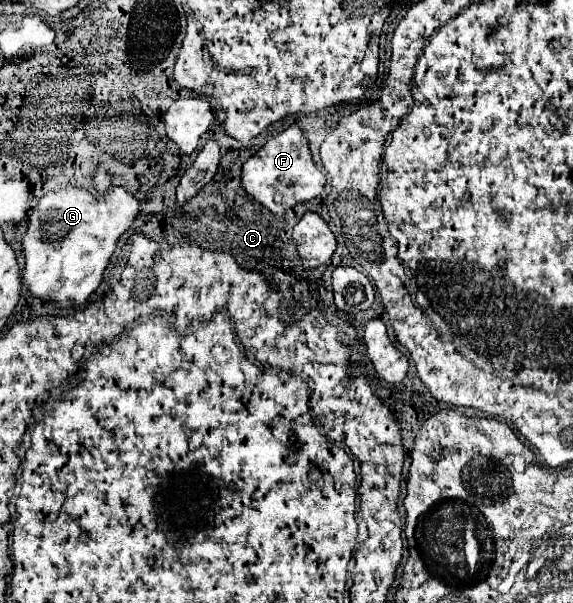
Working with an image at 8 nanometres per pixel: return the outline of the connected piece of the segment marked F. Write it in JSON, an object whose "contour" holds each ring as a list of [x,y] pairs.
{"contour":[[[293,124],[279,136],[271,138],[265,146],[261,146],[259,152],[243,164],[241,184],[247,190],[247,194],[259,200],[267,210],[271,210],[273,214],[285,214],[287,208],[317,198],[323,192],[325,176],[317,170],[301,128]]]}

